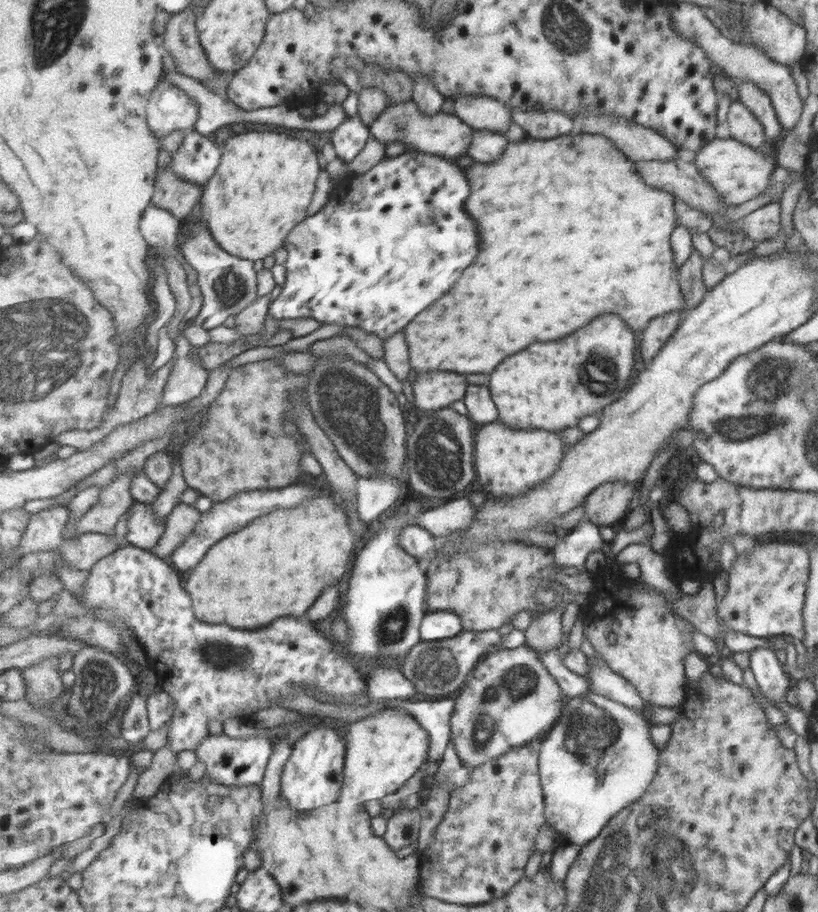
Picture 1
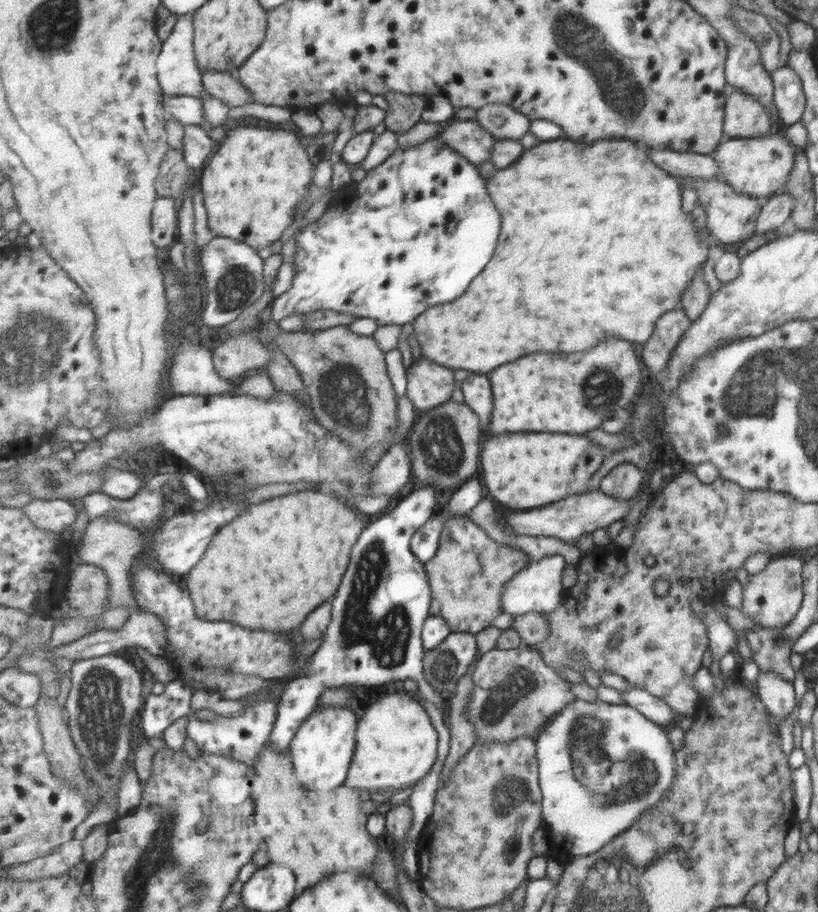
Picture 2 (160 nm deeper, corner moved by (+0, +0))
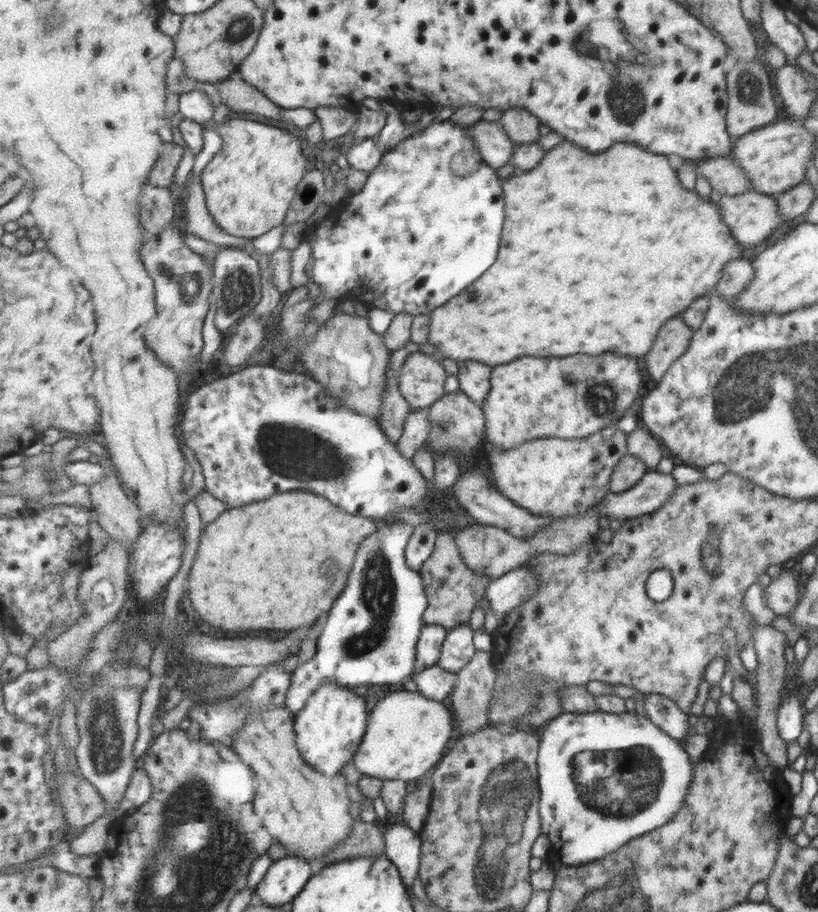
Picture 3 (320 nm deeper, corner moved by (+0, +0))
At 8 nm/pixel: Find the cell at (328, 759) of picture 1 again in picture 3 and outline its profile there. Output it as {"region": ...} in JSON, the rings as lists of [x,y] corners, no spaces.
{"region":[[[335,683],[317,689],[307,701],[306,708],[294,719],[300,753],[323,774],[332,777],[343,772],[367,732],[367,718],[369,710],[365,698],[355,694],[352,689]]]}

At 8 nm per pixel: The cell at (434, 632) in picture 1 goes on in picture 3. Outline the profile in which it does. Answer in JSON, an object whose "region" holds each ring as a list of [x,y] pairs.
{"region":[[[426,624],[423,628],[422,637],[418,644],[416,672],[413,672],[413,674],[405,680],[405,682],[407,682],[407,684],[405,684],[407,690],[417,692],[419,690],[418,684],[411,679],[411,677],[415,677],[415,673],[423,672],[438,664],[448,632],[449,630],[438,624]]]}

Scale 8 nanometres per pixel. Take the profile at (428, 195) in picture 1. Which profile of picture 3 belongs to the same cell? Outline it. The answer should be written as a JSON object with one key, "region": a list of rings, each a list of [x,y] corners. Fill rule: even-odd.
{"region":[[[444,120],[431,123],[421,133],[417,133],[410,138],[405,138],[404,140],[401,140],[393,149],[388,151],[387,154],[384,154],[384,158],[382,159],[381,164],[367,176],[367,181],[357,194],[352,195],[352,193],[349,192],[344,194],[343,198],[337,204],[335,204],[334,206],[330,206],[327,214],[318,222],[313,230],[312,227],[309,225],[304,227],[303,239],[309,242],[309,244],[312,244],[313,249],[313,266],[311,269],[311,278],[309,281],[320,286],[320,295],[318,295],[317,297],[320,302],[322,302],[323,300],[327,300],[327,298],[335,298],[334,300],[337,300],[336,298],[341,298],[341,296],[345,296],[345,294],[355,294],[356,296],[359,296],[359,301],[363,300],[363,302],[371,304],[371,306],[373,306],[373,309],[380,308],[383,310],[393,311],[395,314],[409,313],[413,316],[430,314],[436,308],[445,305],[446,302],[449,302],[452,298],[455,298],[459,296],[459,294],[465,292],[465,288],[467,288],[467,286],[471,286],[471,284],[473,284],[473,282],[475,282],[475,280],[477,280],[477,278],[479,278],[479,276],[481,276],[483,272],[487,272],[487,270],[489,270],[489,268],[491,268],[491,266],[495,264],[495,260],[497,260],[497,254],[499,254],[499,244],[501,244],[501,232],[503,232],[503,222],[505,222],[506,200],[505,192],[503,192],[504,180],[497,176],[497,169],[494,169],[490,164],[484,162],[482,155],[479,154],[479,150],[477,150],[477,146],[475,146],[476,140],[474,139],[474,136],[470,131],[470,127],[470,125],[460,126],[459,124],[453,124],[453,122],[451,121]],[[385,292],[387,292],[387,294],[389,294],[389,292],[391,292],[391,294],[395,294],[395,292],[397,292],[397,298],[401,298],[401,296],[403,296],[403,298],[407,298],[407,300],[403,300],[403,304],[397,304],[397,300],[385,300]]]}

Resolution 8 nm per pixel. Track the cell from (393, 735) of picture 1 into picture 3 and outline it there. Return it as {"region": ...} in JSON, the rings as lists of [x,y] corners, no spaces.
{"region":[[[395,692],[377,702],[369,716],[367,732],[351,758],[362,776],[418,782],[429,776],[445,756],[451,738],[457,734],[449,701],[427,698],[422,692]]]}

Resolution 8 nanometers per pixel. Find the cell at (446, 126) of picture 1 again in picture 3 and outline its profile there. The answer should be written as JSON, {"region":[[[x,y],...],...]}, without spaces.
{"region":[[[479,120],[471,125],[470,131],[485,163],[498,169],[512,162],[518,144],[506,133],[505,127],[499,120]]]}

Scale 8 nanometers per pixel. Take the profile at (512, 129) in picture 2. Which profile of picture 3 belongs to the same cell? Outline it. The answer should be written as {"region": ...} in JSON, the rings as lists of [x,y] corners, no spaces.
{"region":[[[509,109],[503,111],[499,122],[505,127],[506,133],[517,143],[517,144],[532,144],[537,142],[542,136],[542,122],[532,112],[527,109]]]}

